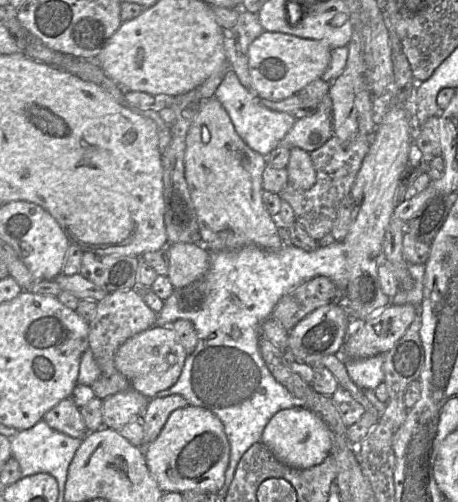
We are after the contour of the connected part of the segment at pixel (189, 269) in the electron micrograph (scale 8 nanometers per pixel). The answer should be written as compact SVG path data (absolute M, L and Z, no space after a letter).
M200 243L168 244L169 271L167 277L174 288L187 286L200 279L209 269L210 252Z

